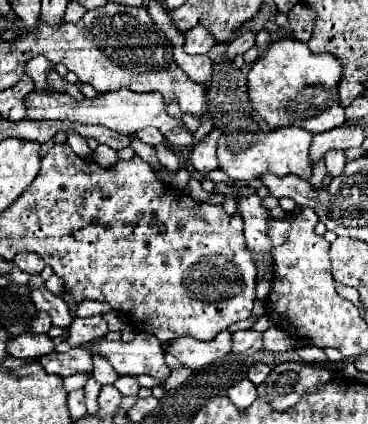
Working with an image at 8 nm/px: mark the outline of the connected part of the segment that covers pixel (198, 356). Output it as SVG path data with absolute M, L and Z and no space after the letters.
M222 330L214 340L208 342L184 336L166 344L166 352L176 356L184 366L192 370L204 368L216 358L226 356L230 350L232 350L232 334L228 330Z

